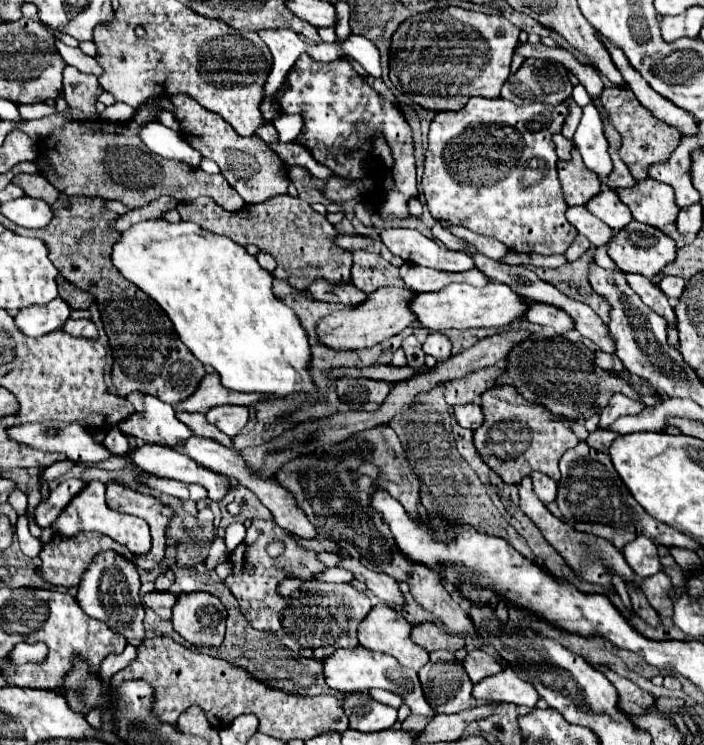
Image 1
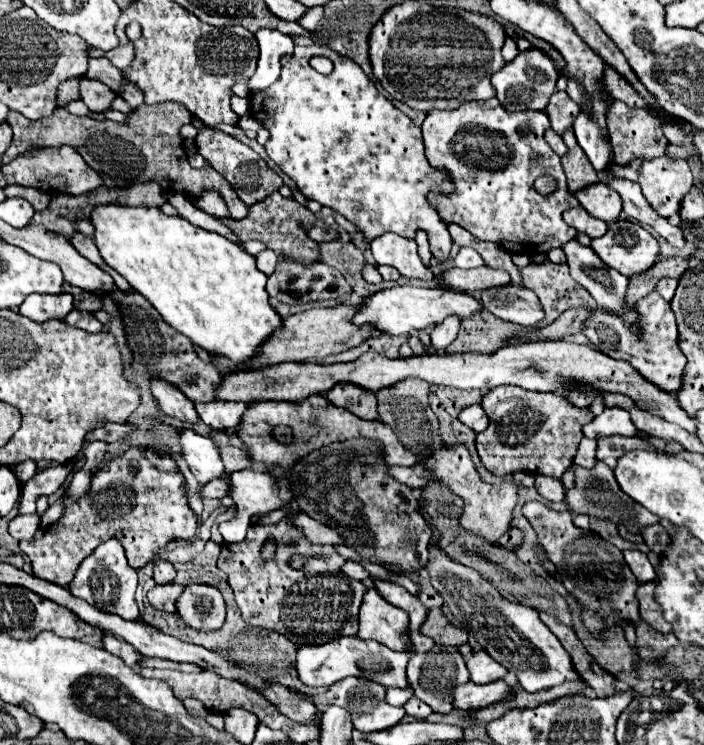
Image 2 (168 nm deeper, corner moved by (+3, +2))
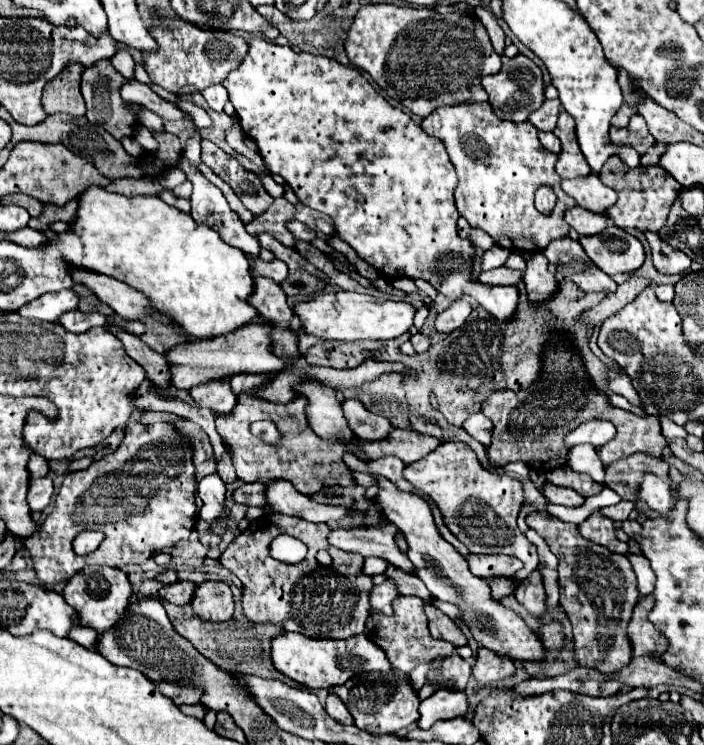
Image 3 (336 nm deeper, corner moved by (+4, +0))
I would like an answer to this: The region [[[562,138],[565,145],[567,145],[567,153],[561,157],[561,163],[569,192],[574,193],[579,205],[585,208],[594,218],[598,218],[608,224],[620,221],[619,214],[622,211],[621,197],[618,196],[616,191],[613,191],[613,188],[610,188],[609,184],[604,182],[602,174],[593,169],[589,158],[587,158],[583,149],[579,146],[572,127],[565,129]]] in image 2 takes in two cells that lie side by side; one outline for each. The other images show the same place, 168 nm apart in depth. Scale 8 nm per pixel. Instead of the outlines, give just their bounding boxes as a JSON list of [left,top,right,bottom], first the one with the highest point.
[[561,127,602,193],[574,177,622,224]]

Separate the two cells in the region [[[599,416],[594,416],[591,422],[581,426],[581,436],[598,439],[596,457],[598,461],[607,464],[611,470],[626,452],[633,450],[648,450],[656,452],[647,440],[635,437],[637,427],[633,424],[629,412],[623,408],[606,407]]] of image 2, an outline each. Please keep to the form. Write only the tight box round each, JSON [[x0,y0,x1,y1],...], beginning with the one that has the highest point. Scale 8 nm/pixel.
[[581,407,637,439],[596,436,656,471]]

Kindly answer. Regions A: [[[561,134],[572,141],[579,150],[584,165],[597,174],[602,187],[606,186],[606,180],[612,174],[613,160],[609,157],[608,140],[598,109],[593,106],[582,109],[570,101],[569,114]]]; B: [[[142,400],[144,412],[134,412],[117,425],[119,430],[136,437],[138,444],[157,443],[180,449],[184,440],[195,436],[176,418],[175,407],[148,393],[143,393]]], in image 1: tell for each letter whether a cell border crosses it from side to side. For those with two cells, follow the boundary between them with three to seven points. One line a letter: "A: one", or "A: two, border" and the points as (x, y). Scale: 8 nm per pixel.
A: two, border (583, 109), (579, 122), (572, 134), (572, 140)
B: one

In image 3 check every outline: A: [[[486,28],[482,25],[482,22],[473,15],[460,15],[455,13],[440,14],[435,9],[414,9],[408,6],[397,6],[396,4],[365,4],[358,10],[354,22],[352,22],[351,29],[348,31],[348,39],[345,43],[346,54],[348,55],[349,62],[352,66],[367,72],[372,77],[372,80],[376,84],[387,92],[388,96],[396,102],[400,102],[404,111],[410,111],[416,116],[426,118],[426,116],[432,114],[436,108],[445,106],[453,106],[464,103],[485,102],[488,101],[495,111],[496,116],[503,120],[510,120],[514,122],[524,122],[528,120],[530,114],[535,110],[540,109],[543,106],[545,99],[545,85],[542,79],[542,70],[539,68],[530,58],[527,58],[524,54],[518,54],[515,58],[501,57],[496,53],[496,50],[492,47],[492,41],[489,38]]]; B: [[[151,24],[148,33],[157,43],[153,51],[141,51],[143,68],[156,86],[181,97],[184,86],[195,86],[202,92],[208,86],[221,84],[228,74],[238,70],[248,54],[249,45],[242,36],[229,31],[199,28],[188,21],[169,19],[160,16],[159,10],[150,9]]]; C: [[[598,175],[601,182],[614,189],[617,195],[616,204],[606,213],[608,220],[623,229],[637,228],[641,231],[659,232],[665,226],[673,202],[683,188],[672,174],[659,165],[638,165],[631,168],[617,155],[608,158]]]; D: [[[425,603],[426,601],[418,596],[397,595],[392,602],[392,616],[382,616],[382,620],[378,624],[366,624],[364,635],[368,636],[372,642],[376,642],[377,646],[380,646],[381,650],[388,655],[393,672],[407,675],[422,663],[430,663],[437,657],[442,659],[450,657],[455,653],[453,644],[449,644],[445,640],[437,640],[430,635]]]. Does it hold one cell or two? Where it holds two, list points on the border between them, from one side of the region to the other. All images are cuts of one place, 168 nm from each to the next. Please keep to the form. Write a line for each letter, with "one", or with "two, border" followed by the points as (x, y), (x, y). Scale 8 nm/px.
A: two, border (502, 58), (500, 69), (487, 74), (480, 81), (487, 94), (487, 100)
B: one
C: one
D: one

